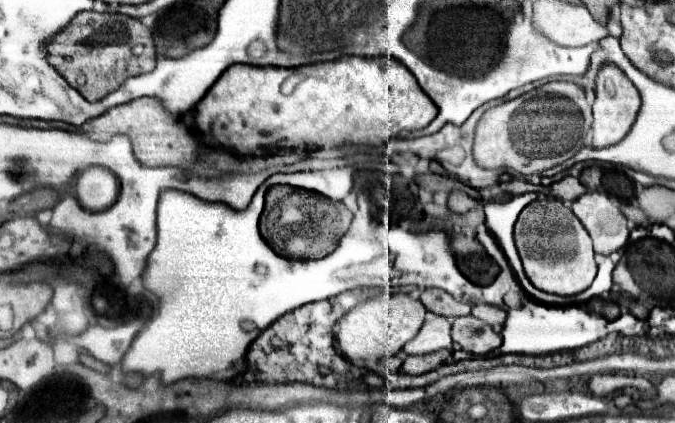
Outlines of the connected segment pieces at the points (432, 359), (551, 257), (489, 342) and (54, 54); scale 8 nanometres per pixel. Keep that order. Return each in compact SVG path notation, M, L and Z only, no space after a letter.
M439 350L429 356L407 356L401 370L405 374L425 374L425 372L431 372L433 368L449 362L449 358L451 358L449 350Z
M543 196L537 198L535 202L531 202L529 206L525 206L525 210L519 214L517 224L515 224L515 246L519 250L523 268L527 278L545 292L553 292L559 296L573 296L579 294L583 290L587 290L597 274L597 264L595 264L595 252L591 246L591 238L589 234L585 234L585 228L581 226L581 222L577 222L577 218L573 218L573 212L557 198L553 196Z
M473 316L455 318L451 336L453 336L453 342L459 344L465 352L471 352L477 356L485 356L501 346L501 334L497 334L489 324Z
M109 12L77 14L61 34L49 40L47 50L49 62L53 62L65 80L89 102L97 102L105 94L117 90L117 86L121 86L129 76L151 72L157 60L151 28L137 18Z

